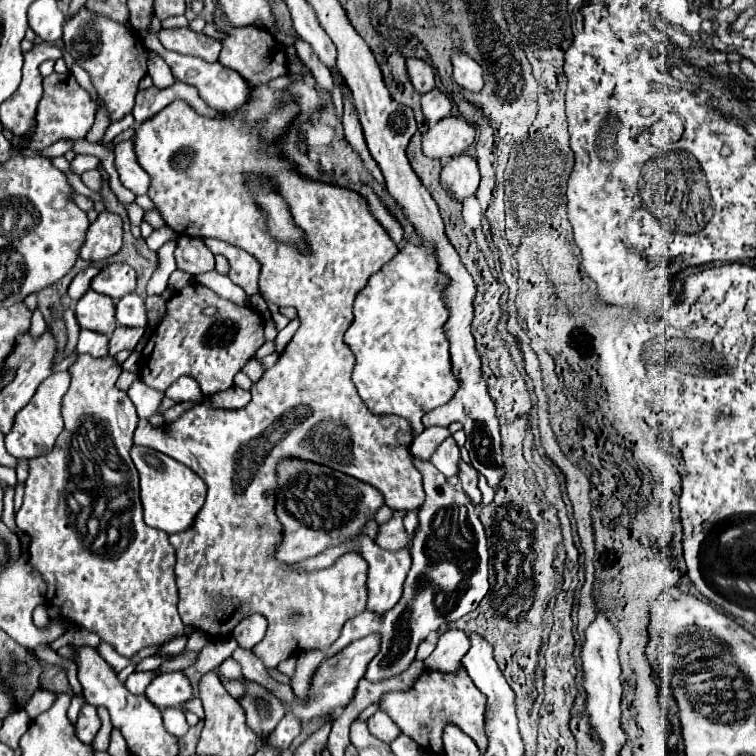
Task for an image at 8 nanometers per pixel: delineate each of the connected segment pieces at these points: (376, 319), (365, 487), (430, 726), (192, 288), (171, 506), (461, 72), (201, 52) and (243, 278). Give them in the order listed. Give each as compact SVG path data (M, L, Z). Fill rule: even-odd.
M404 244L394 260L384 264L376 274L370 276L368 284L358 292L354 300L354 322L344 334L344 342L352 350L356 362L352 370L352 382L376 416L396 414L408 420L414 432L414 438L423 430L422 416L446 402L450 402L458 390L458 380L452 374L448 338L444 334L444 324L448 322L448 308L442 298L448 288L450 278L440 272L434 248L428 244Z
M284 460L278 466L278 474L276 512L284 526L284 540L276 556L282 562L300 562L350 538L358 538L364 524L374 520L376 510L384 506L380 490L326 466L304 460Z
M458 668L456 672L436 672L426 670L416 684L406 692L388 692L382 696L380 706L386 714L390 714L392 720L402 728L402 732L410 734L422 750L442 754L442 732L448 724L458 726L462 732L466 732L480 752L484 754L488 748L488 736L484 730L484 718L486 718L486 696L474 686L472 678L468 676L466 668Z
M192 282L168 300L168 316L152 332L142 352L140 378L146 386L164 392L180 376L190 376L198 382L204 396L212 396L234 386L236 372L256 356L264 342L264 320L260 312L224 300L210 288ZM206 306L214 306L218 314L204 316L202 310Z
M134 446L132 460L140 474L140 498L144 506L144 522L152 528L164 530L166 534L184 532L194 524L196 514L204 506L206 500L206 484L184 464L174 458L154 452L152 448Z
M456 52L454 58L452 58L452 64L454 64L454 82L458 86L462 86L464 90L480 90L484 86L484 80L482 80L482 68L478 62L470 60L470 56L462 54L462 52Z
M172 28L172 30L160 30L158 32L160 42L166 50L178 52L178 54L188 54L202 58L206 62L216 62L222 44L206 34L192 32L190 28Z
M204 238L204 244L222 256L228 258L230 262L230 272L228 278L238 284L248 296L258 294L258 274L260 274L260 264L254 256L244 252L242 248L236 248L232 244L226 244L216 238Z

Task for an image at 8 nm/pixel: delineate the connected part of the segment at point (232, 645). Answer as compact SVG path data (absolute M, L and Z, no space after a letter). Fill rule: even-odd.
M228 638L228 640L218 640L218 642L208 642L204 646L204 650L200 652L198 656L198 662L196 662L196 670L206 674L208 670L214 670L214 666L220 666L226 658L232 656L232 652L238 648L236 640L234 638Z

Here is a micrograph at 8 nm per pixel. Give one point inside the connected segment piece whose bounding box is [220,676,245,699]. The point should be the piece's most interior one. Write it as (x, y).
(235, 688)

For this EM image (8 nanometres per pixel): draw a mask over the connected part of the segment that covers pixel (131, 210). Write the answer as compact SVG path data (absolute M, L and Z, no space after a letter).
M135 202L125 205L125 208L127 210L131 224L139 226L143 221L143 215L144 215L143 209Z

